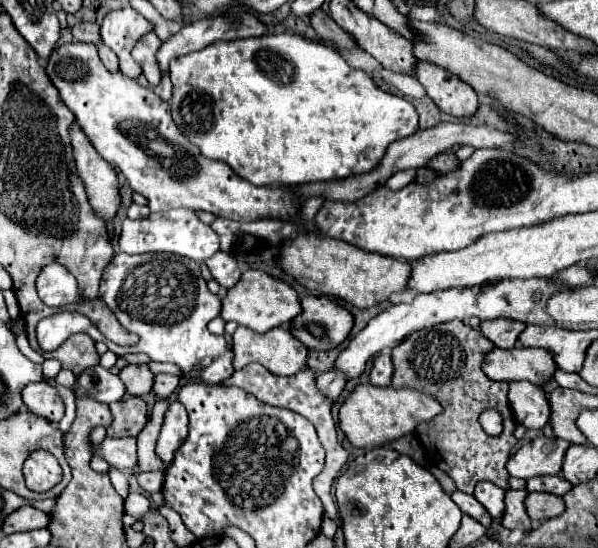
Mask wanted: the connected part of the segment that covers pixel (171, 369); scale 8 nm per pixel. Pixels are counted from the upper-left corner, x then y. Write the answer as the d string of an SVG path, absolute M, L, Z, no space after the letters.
M150 361L147 365L153 374L164 372L176 375L178 377L181 375L181 370L176 365L171 363Z

